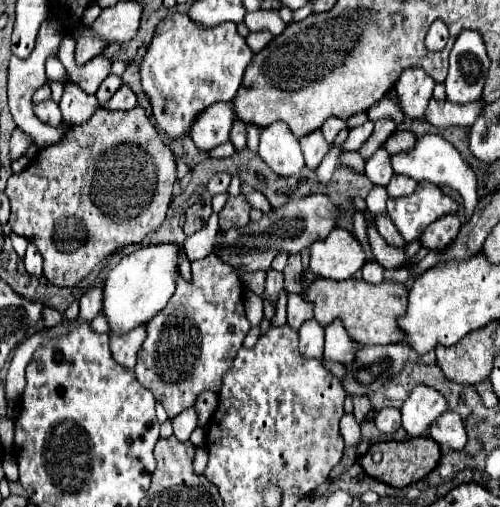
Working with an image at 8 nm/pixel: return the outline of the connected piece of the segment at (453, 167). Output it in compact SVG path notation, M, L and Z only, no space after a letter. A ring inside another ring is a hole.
M437 134L417 136L413 150L391 154L391 168L393 168L395 174L411 176L417 182L429 180L429 182L435 182L435 184L447 184L449 188L453 188L453 190L457 190L461 194L463 206L465 206L465 218L469 220L473 216L473 210L477 206L475 174L473 174L471 166L465 162L465 158L459 154L459 150L451 142L447 142L443 136L437 136Z

